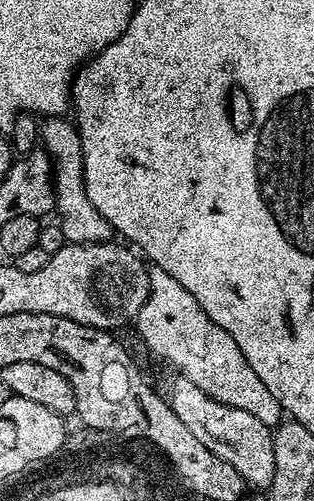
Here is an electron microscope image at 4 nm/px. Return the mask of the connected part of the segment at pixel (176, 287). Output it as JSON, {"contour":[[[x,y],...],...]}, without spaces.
{"contour":[[[155,268],[149,269],[148,299],[142,304],[142,312],[138,312],[134,329],[140,338],[161,358],[176,369],[179,377],[190,380],[206,396],[215,402],[230,404],[230,408],[242,408],[242,412],[250,412],[262,424],[277,427],[282,421],[282,411],[278,400],[261,378],[254,373],[254,368],[246,364],[246,356],[242,356],[242,348],[234,344],[230,332],[218,328],[206,312],[202,312],[202,304],[174,280],[174,276],[166,276],[166,272]]]}

